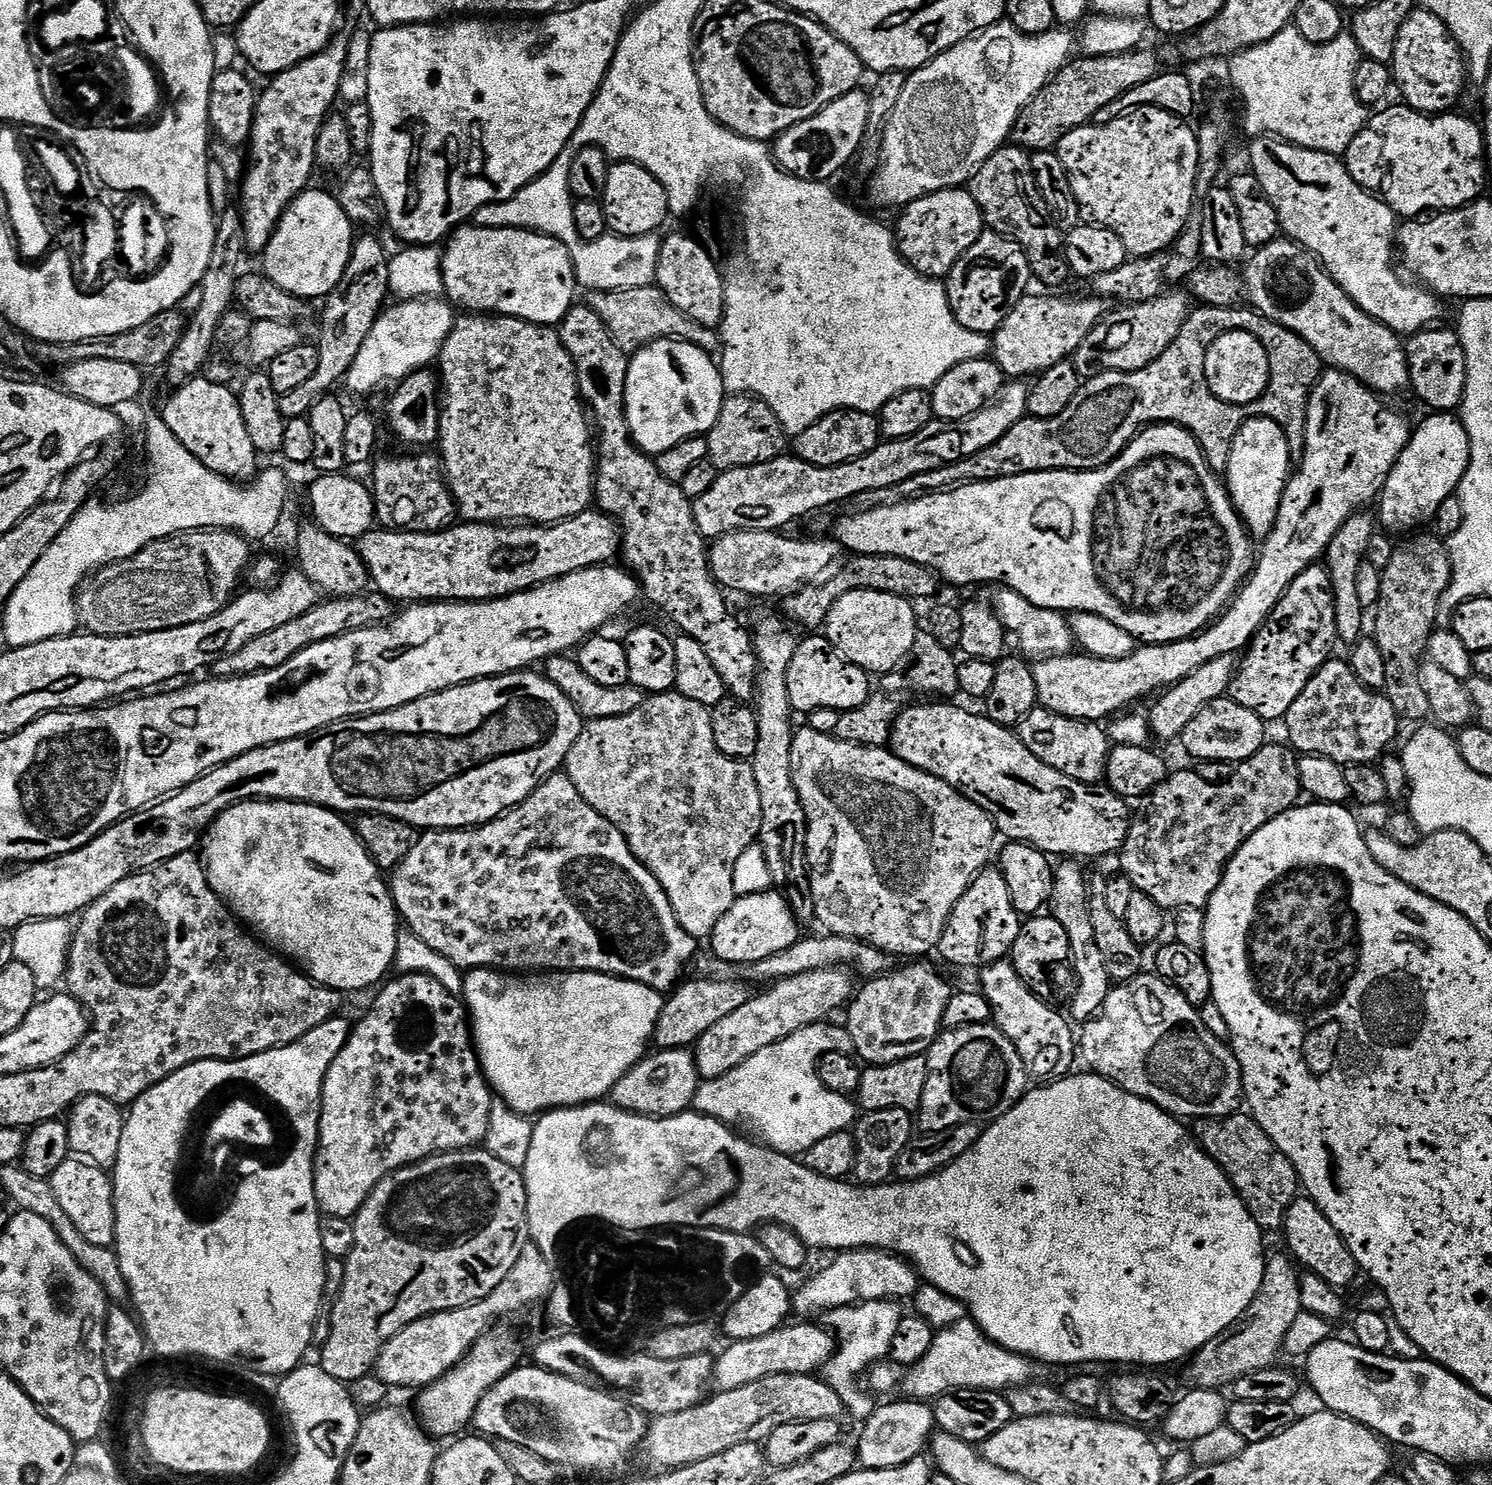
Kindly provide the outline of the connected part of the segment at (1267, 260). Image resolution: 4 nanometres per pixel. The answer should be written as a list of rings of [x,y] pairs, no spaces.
[[[1287,238],[1270,242],[1265,248],[1255,249],[1248,264],[1248,276],[1252,279],[1252,300],[1254,308],[1266,319],[1280,324],[1289,331],[1301,336],[1310,347],[1331,365],[1333,369],[1349,372],[1358,377],[1373,391],[1381,394],[1387,392],[1408,392],[1412,383],[1412,374],[1408,365],[1406,344],[1397,333],[1391,332],[1385,324],[1378,322],[1354,303],[1344,292],[1344,287],[1321,264],[1312,252],[1307,252],[1301,244]]]

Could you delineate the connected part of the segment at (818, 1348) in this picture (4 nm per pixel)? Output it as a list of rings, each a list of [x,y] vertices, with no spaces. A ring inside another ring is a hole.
[[[814,1322],[796,1323],[800,1324],[786,1324],[764,1337],[742,1342],[733,1341],[728,1346],[730,1348],[726,1348],[715,1361],[712,1379],[715,1387],[719,1391],[729,1392],[774,1374],[811,1375],[823,1369],[835,1355],[835,1337],[825,1327],[812,1324]]]

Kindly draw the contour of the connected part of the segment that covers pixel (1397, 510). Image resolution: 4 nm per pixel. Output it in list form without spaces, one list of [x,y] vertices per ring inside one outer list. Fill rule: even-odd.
[[[1432,414],[1429,417],[1421,428],[1413,431],[1406,450],[1402,450],[1384,484],[1382,505],[1400,528],[1416,528],[1427,520],[1428,523],[1435,521],[1442,502],[1457,495],[1472,461],[1472,442],[1464,429],[1463,419],[1452,414]]]

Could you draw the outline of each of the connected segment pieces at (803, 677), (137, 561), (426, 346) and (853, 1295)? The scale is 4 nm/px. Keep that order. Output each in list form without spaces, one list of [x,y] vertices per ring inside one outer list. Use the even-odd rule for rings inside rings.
[[[820,634],[809,635],[812,636],[809,640],[799,643],[792,665],[788,667],[788,693],[793,709],[811,714],[817,708],[835,708],[837,713],[843,714],[862,706],[874,692],[868,681],[871,680],[869,673],[851,664],[827,635],[816,635]]]
[[[227,530],[182,532],[178,536],[147,544],[138,555],[95,573],[94,579],[78,598],[79,623],[83,627],[85,624],[88,627],[85,629],[94,636],[133,636],[202,622],[232,603],[240,575],[243,572],[245,575],[250,568],[248,547],[249,541],[239,532]]]
[[[419,297],[398,303],[401,305],[391,305],[380,314],[374,330],[367,333],[362,349],[353,366],[350,366],[346,385],[360,396],[368,396],[387,384],[399,385],[408,376],[433,365],[439,357],[440,349],[456,327],[458,316],[454,314],[455,307],[447,299]]]
[[[858,1248],[855,1250],[844,1250],[829,1268],[824,1268],[813,1280],[808,1280],[800,1289],[794,1292],[794,1312],[800,1318],[812,1318],[815,1312],[827,1313],[833,1308],[846,1308],[855,1306],[866,1300],[890,1300],[893,1302],[904,1302],[904,1299],[915,1297],[920,1289],[920,1276],[913,1265],[907,1260],[889,1254],[882,1248]]]

